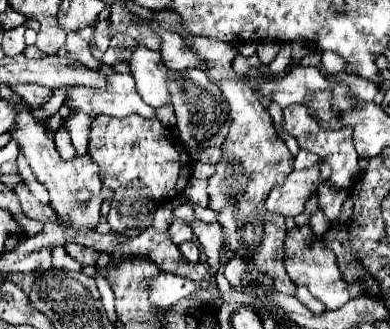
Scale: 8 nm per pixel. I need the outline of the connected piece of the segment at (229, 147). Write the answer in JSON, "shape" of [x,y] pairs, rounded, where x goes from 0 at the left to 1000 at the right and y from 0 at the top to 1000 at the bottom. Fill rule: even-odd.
{"shape":[[[490,109],[490,134],[474,122],[474,146],[500,158],[541,207],[541,231],[572,243],[567,274],[592,322],[592,389],[572,432],[572,480],[551,505],[556,523],[536,541],[536,632],[562,650],[562,681],[572,687],[572,736],[587,742],[633,796],[649,796],[669,833],[700,845],[705,875],[726,894],[751,900],[756,863],[726,815],[726,729],[731,687],[721,650],[695,650],[674,632],[674,608],[700,565],[721,559],[731,535],[751,517],[751,480],[731,432],[710,413],[695,353],[659,304],[654,255],[613,249],[597,219],[592,188],[603,176],[603,146],[582,128],[551,128],[521,109]]]}

